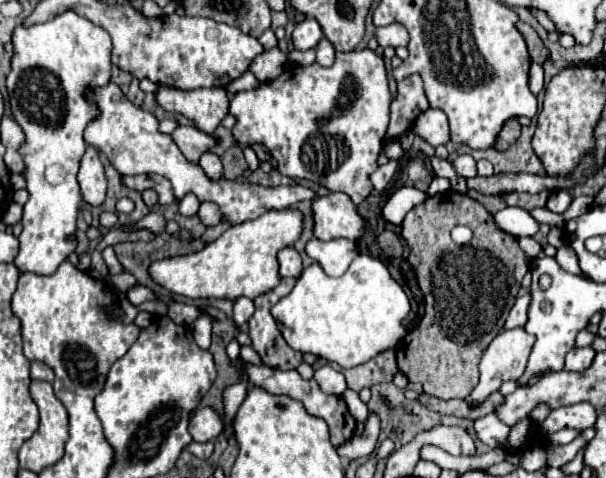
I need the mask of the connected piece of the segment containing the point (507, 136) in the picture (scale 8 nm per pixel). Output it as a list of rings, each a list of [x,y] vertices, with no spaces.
[[[509,119],[509,121],[503,125],[501,133],[497,135],[497,141],[495,141],[493,149],[505,151],[507,147],[511,147],[511,145],[519,139],[519,135],[521,135],[521,125],[519,125],[519,121],[517,121],[517,119]]]

